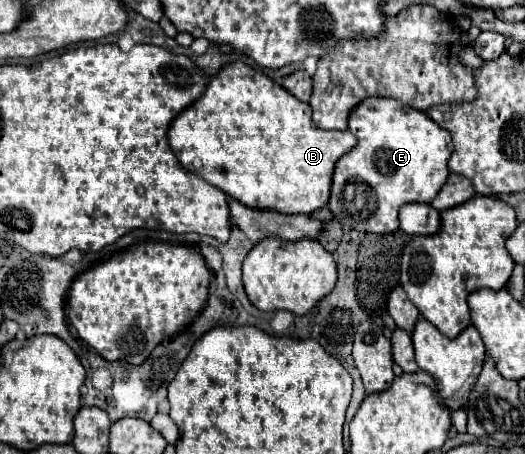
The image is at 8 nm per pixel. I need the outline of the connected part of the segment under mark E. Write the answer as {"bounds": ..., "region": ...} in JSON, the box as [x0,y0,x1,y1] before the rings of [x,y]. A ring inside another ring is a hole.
{"bounds":[328,97,452,235],"region":[[[368,97],[352,109],[348,117],[348,131],[358,139],[358,143],[336,161],[328,209],[332,211],[334,219],[348,229],[376,235],[392,233],[398,229],[398,209],[404,203],[430,203],[444,185],[448,177],[448,159],[452,155],[450,133],[428,119],[424,111],[408,109],[396,99],[380,97]]]}

